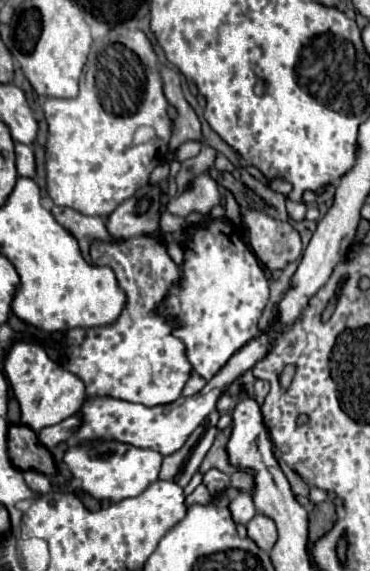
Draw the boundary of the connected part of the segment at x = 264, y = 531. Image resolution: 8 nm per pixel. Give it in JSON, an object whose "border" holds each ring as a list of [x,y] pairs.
{"border":[[[257,514],[249,524],[247,524],[247,532],[249,532],[249,538],[265,552],[269,552],[275,542],[277,542],[277,528],[275,528],[275,522],[269,518],[269,516],[263,516],[263,514]]]}

